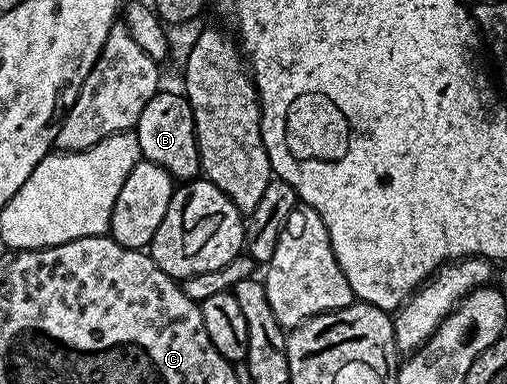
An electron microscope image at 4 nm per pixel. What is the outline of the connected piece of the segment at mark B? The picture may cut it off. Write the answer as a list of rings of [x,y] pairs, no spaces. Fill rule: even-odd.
[[[157,91],[150,99],[150,103],[146,103],[146,107],[142,107],[142,115],[138,115],[138,123],[134,132],[138,139],[141,158],[150,163],[158,163],[177,182],[195,181],[201,176],[201,171],[198,143],[196,142],[196,132],[194,131],[194,111],[190,111],[190,103],[183,92],[164,92]]]

